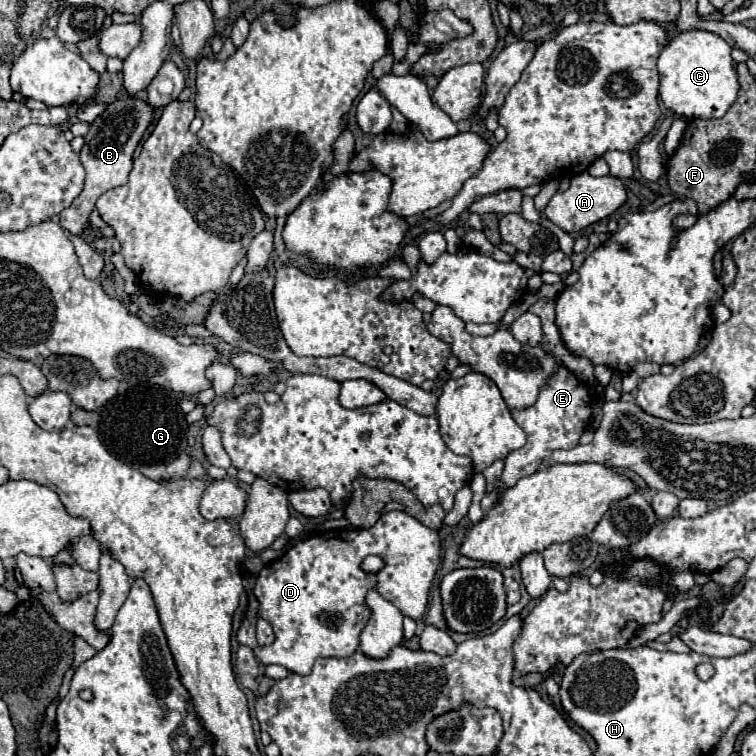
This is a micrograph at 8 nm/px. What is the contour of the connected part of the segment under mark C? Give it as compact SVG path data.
M682 31L678 33L660 53L658 57L658 73L660 73L660 99L662 103L674 111L676 115L686 115L688 119L710 119L724 117L738 93L736 81L736 63L730 55L732 47L716 33L708 31Z

